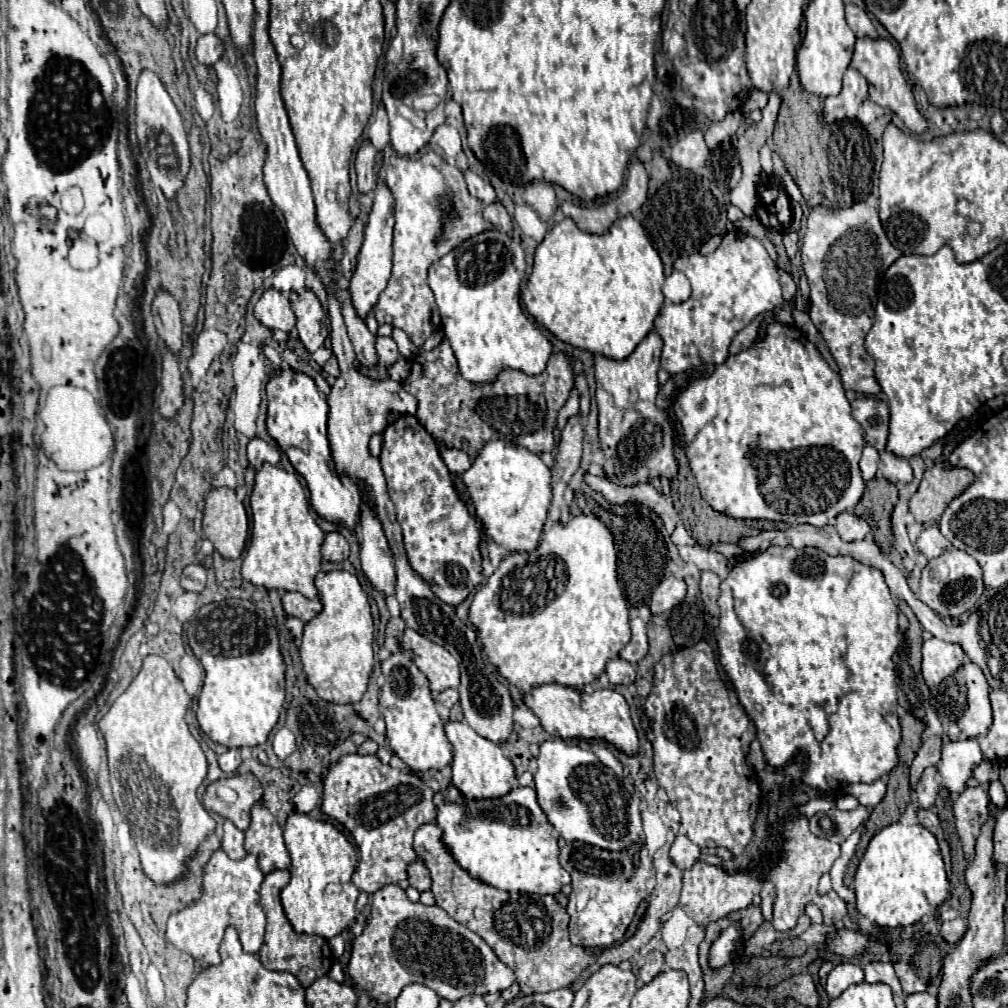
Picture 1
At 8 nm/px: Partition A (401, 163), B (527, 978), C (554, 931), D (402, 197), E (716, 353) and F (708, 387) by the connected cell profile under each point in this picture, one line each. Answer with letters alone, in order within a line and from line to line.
A D
B C
E
F

